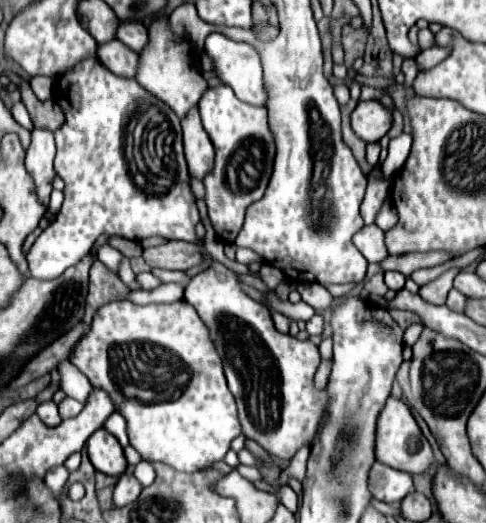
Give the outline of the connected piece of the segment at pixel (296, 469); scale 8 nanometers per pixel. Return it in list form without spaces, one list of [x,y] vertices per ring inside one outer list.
[[[302,448],[292,460],[290,460],[290,466],[288,468],[284,468],[282,470],[282,474],[280,474],[280,478],[278,481],[281,484],[288,484],[288,480],[290,478],[294,478],[294,480],[298,480],[298,482],[302,482],[304,480],[304,474],[306,474],[306,460],[308,460],[308,448]]]

